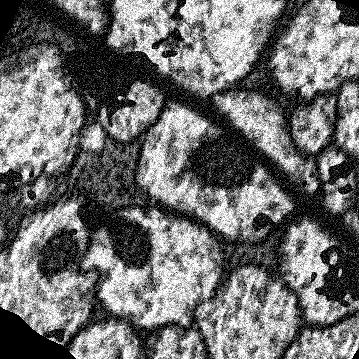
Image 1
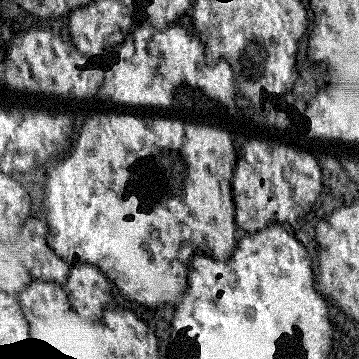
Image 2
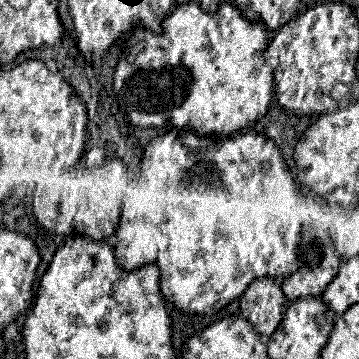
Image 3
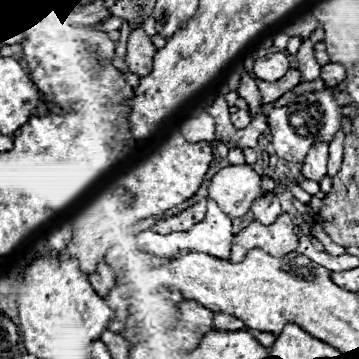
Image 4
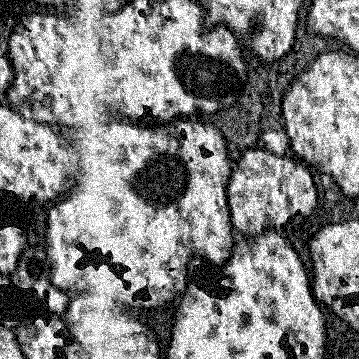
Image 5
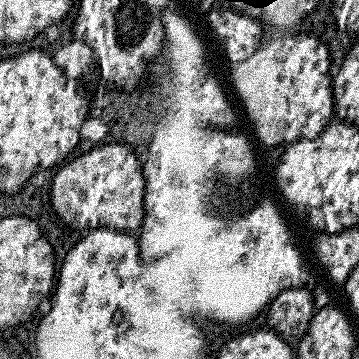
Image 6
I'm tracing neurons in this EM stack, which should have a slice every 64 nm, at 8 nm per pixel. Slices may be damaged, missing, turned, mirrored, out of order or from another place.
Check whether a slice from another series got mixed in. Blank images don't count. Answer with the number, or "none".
4

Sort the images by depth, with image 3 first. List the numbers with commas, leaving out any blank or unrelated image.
3, 5, 2, 1, 6

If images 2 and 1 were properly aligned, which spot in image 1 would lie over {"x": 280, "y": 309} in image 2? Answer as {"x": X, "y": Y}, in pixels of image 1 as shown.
{"x": 150, "y": 23}

